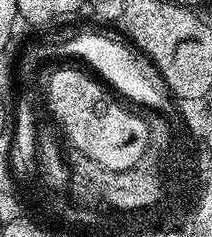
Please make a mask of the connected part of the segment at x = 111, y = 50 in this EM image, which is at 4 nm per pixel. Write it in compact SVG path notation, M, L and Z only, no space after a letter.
M84 32L57 43L34 44L25 52L24 61L22 59L19 61L19 77L22 76L26 80L32 79L38 70L38 63L49 57L78 58L86 62L90 66L88 68L113 91L118 90L122 94L121 97L132 98L134 101L154 110L168 109L167 111L169 111L171 109L171 95L166 90L158 91L157 89L158 85L163 83L163 78L155 71L153 63L129 43L125 42L124 44L120 40L98 32Z

